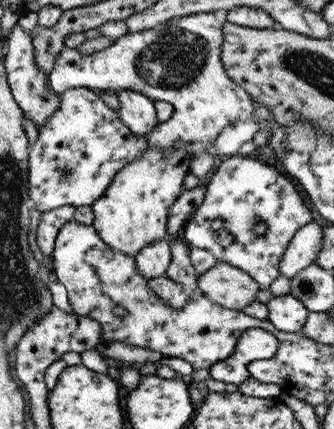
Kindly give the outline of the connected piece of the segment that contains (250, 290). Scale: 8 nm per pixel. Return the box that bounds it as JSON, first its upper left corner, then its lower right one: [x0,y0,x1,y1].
[196,261,259,311]

